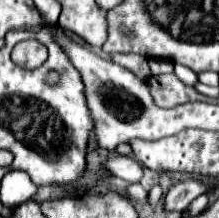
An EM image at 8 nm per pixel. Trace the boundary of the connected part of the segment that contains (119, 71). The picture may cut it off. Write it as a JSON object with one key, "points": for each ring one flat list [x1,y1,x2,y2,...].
{"points":[[55,27,53,39,57,41,57,45,61,45,61,49,67,53,69,61,73,63,73,67,83,77,87,107,91,109,91,119,93,119,93,129,95,129,95,139,97,139,97,145,101,145,103,149,113,151,119,143,129,143,131,139,163,139,167,135,179,133,183,129,197,127,195,103,177,105,173,109,161,109,153,103,145,81,137,79,125,67,93,53,85,45,75,43,59,27]]}

